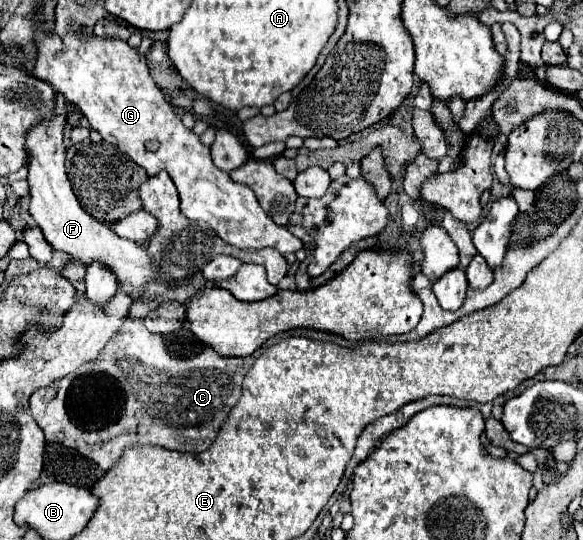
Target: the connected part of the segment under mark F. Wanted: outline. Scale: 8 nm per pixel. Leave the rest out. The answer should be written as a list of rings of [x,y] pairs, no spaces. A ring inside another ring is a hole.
[[[55,93],[55,105],[51,117],[35,123],[25,135],[25,149],[29,157],[27,183],[31,187],[31,203],[29,203],[31,217],[41,227],[45,239],[53,245],[53,249],[65,251],[69,257],[85,265],[89,265],[91,261],[101,261],[109,265],[115,271],[117,281],[123,285],[123,289],[131,291],[133,299],[141,299],[141,297],[157,299],[161,293],[167,291],[167,287],[175,285],[177,281],[157,279],[157,271],[149,261],[143,245],[117,237],[109,225],[97,221],[79,205],[65,173],[65,145],[63,145],[65,123],[67,123],[65,97],[61,93]]]

